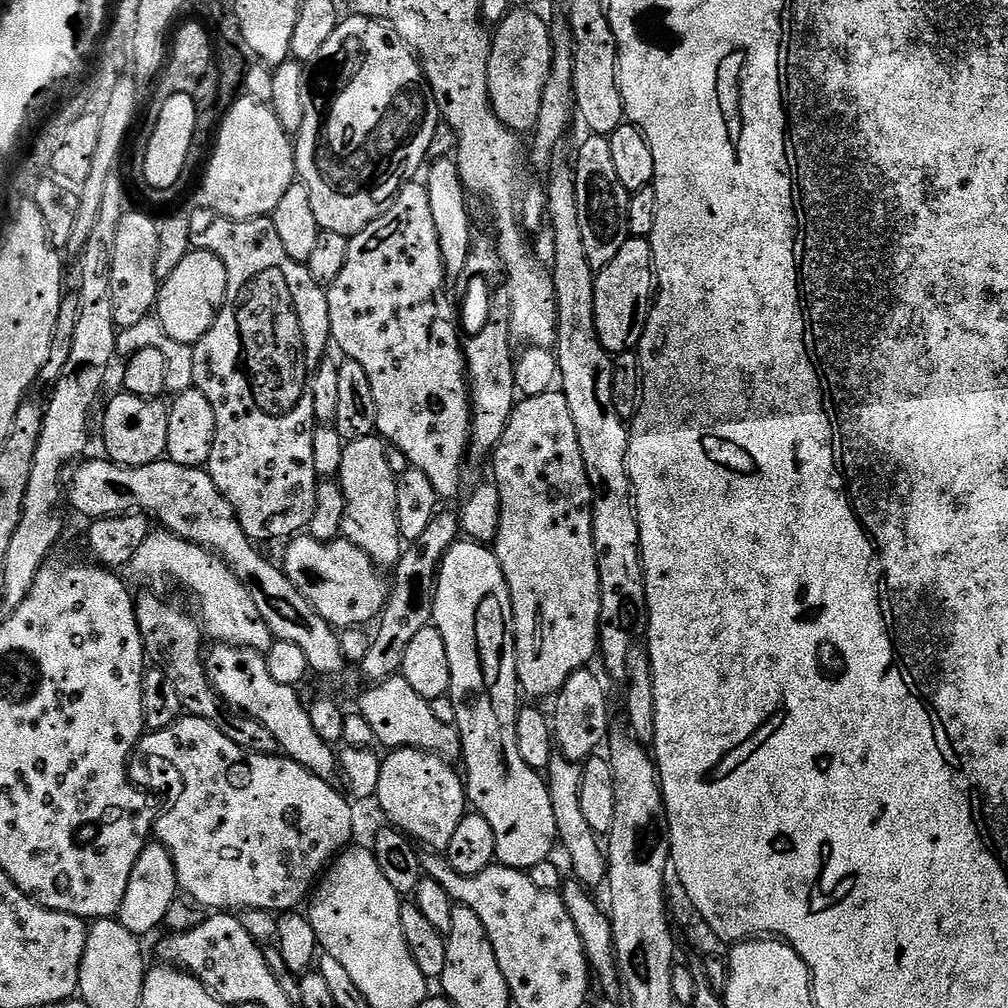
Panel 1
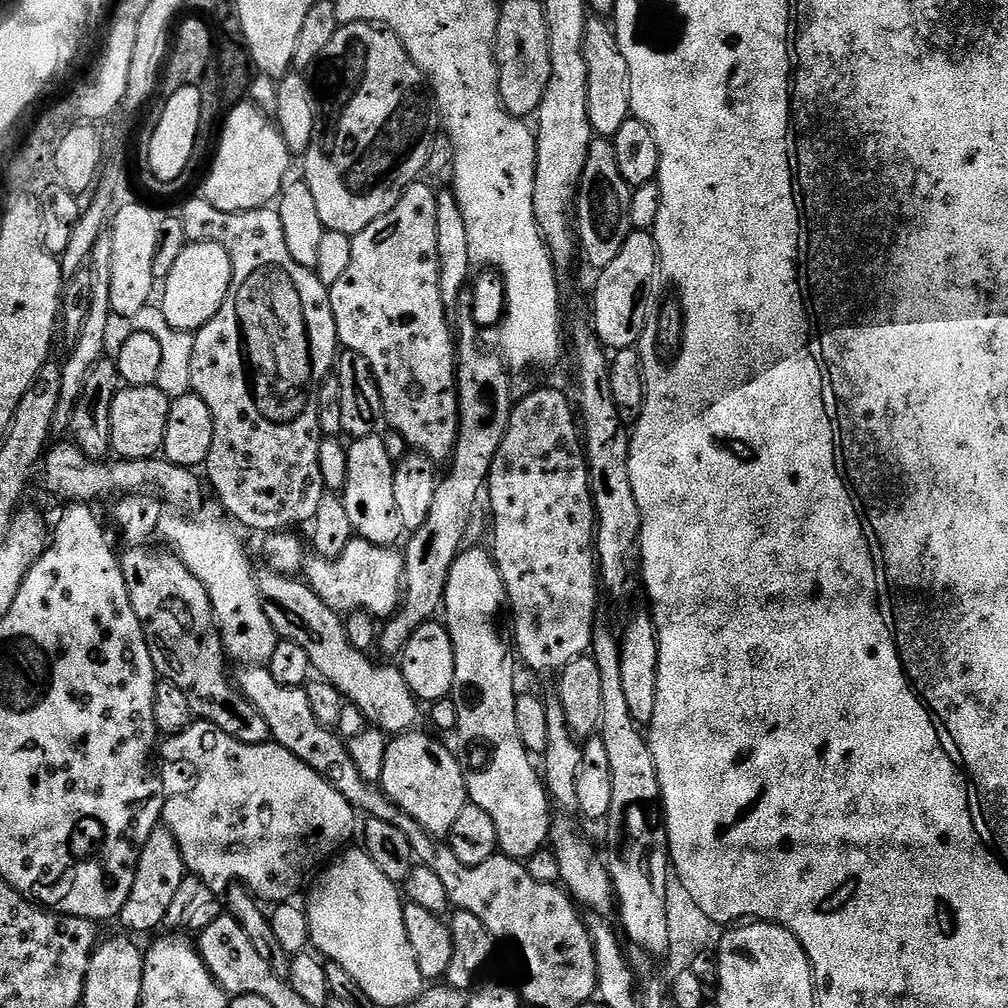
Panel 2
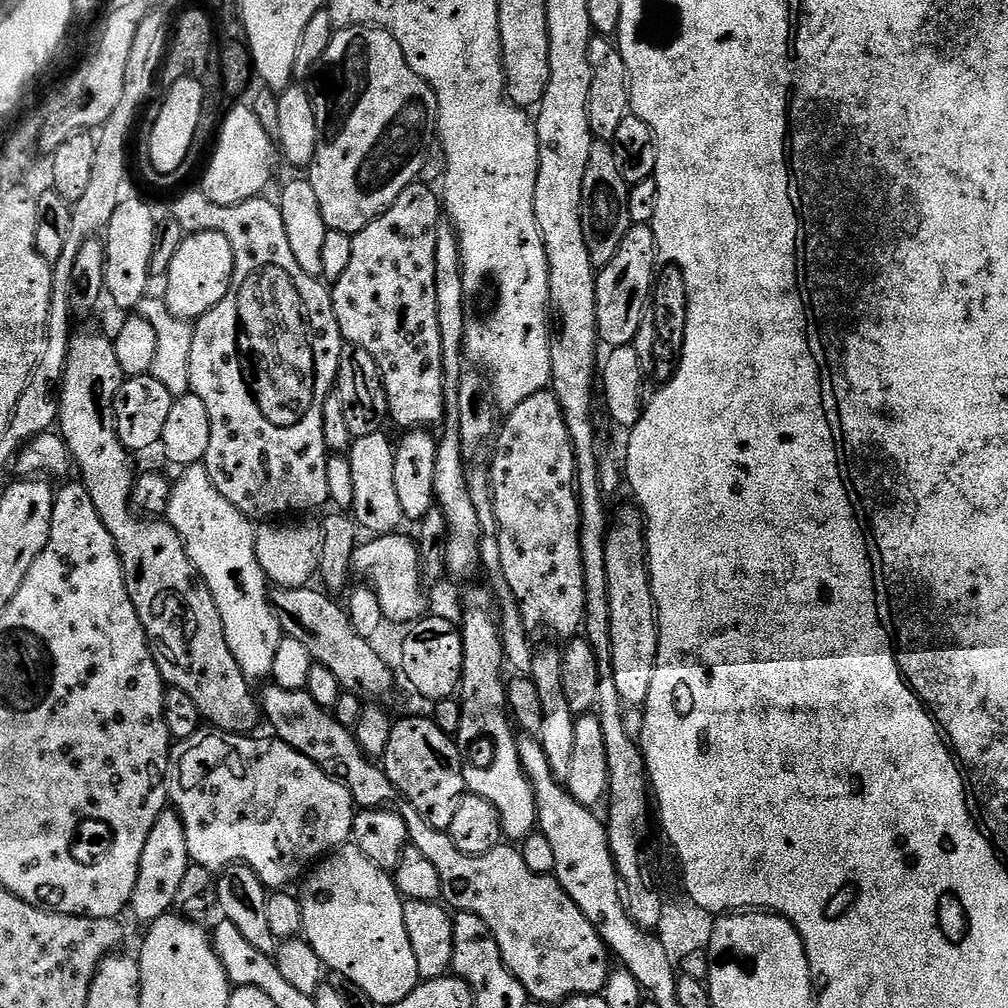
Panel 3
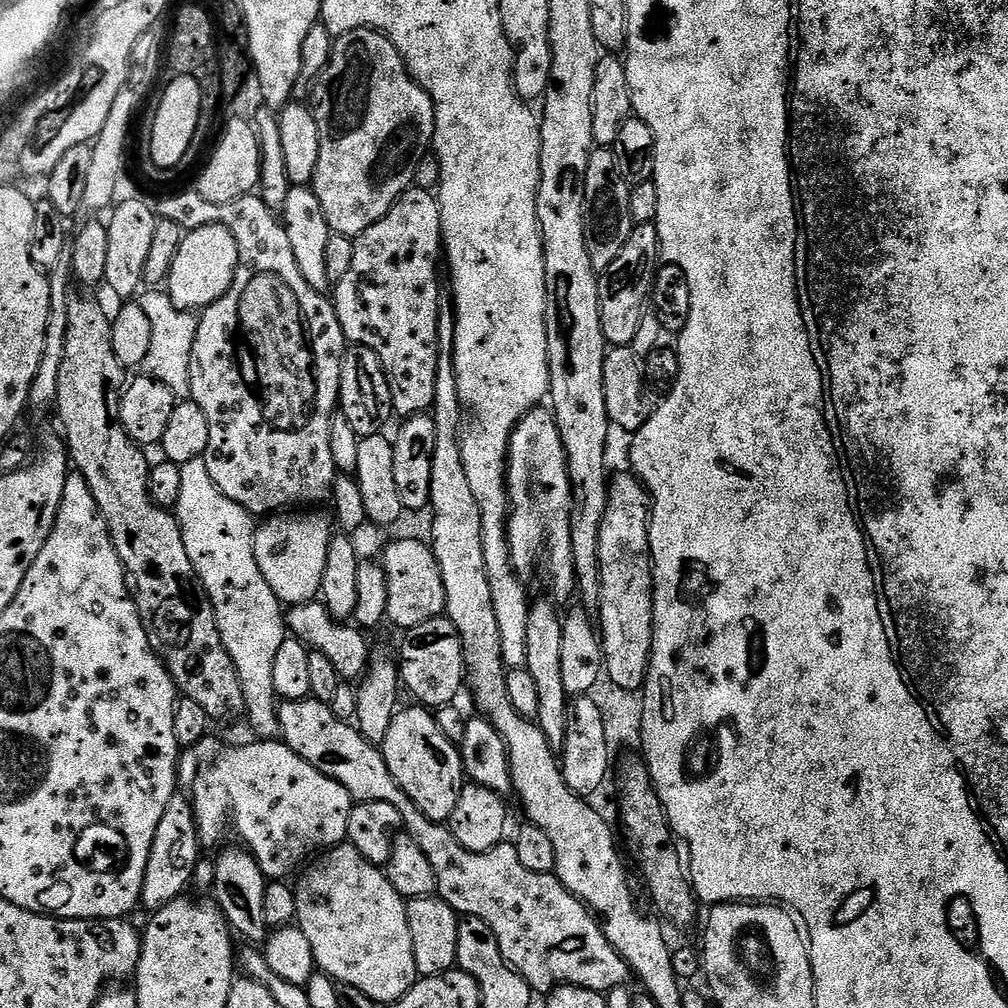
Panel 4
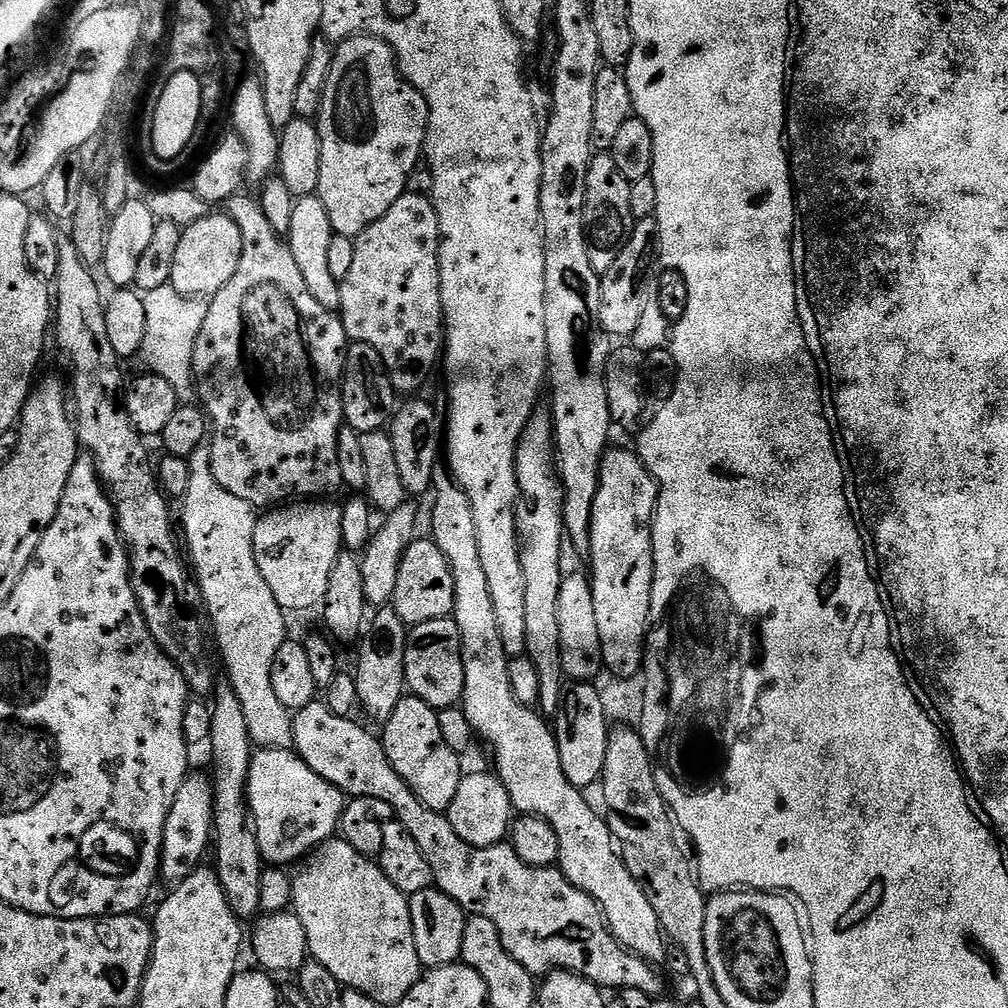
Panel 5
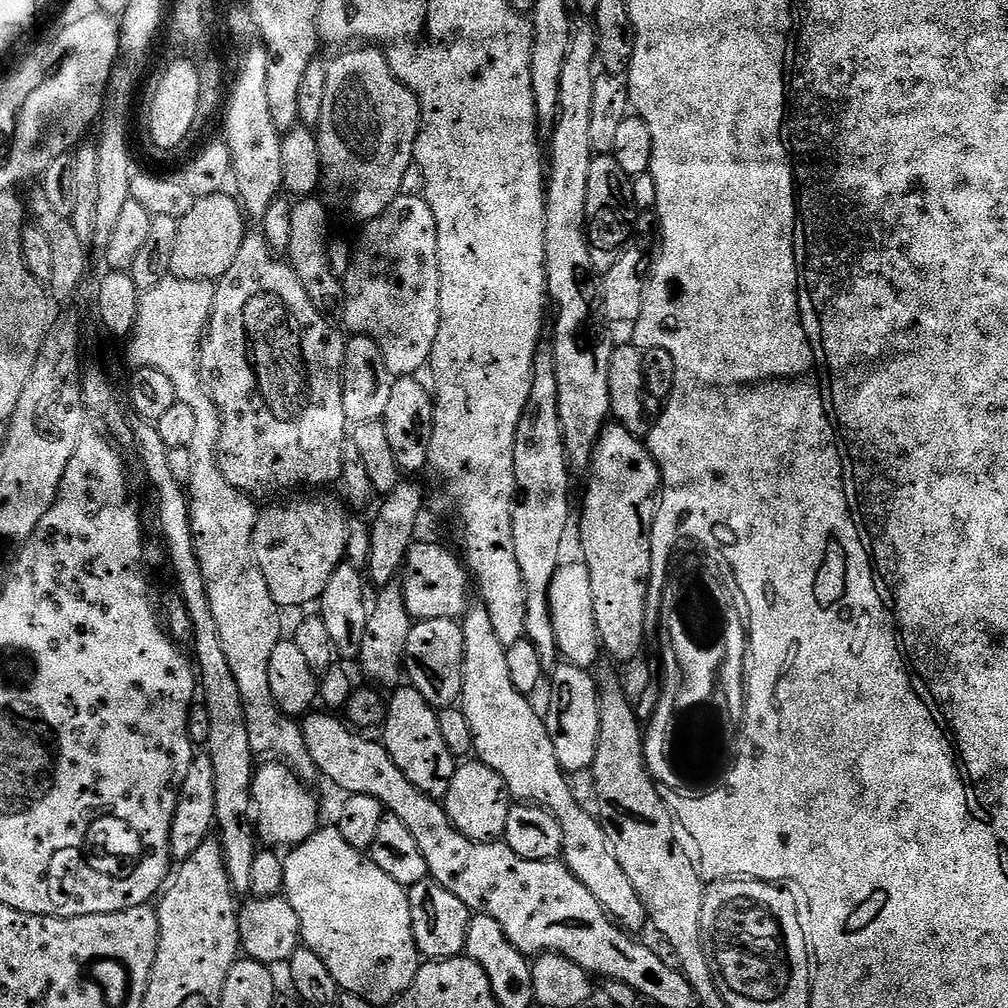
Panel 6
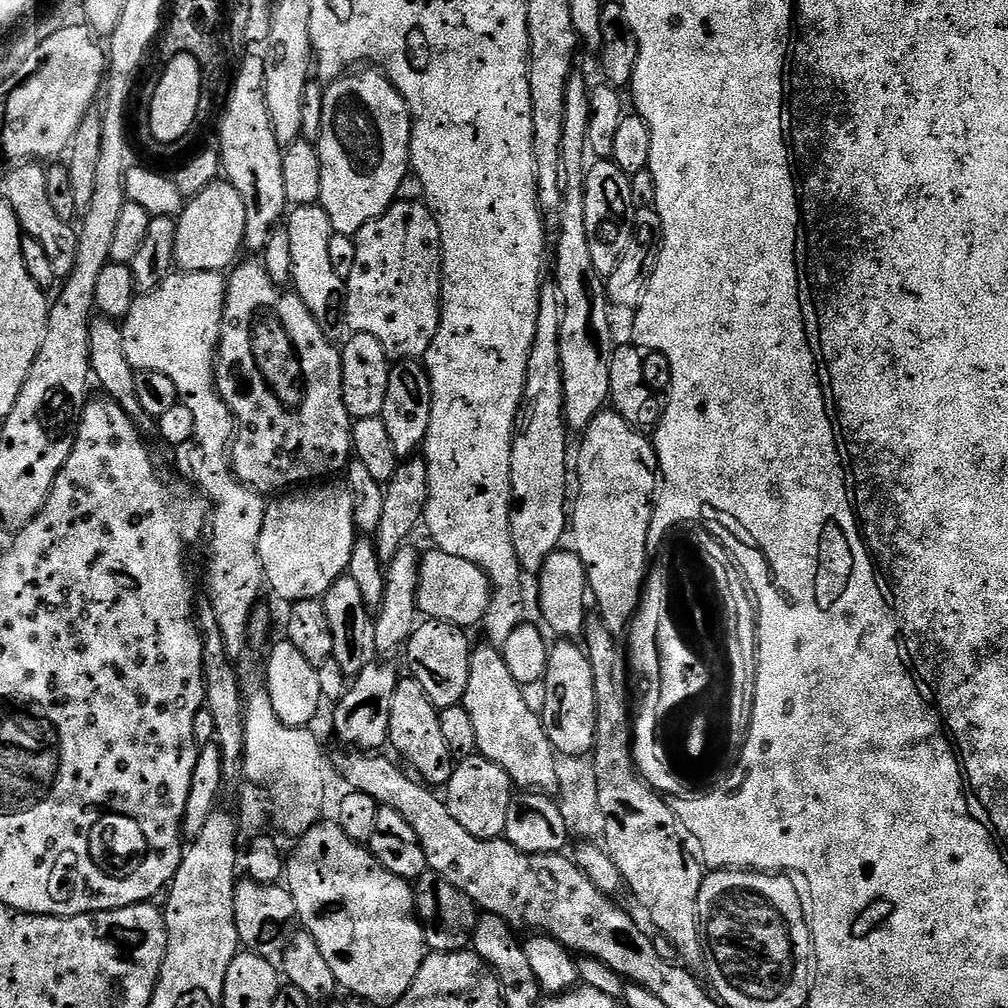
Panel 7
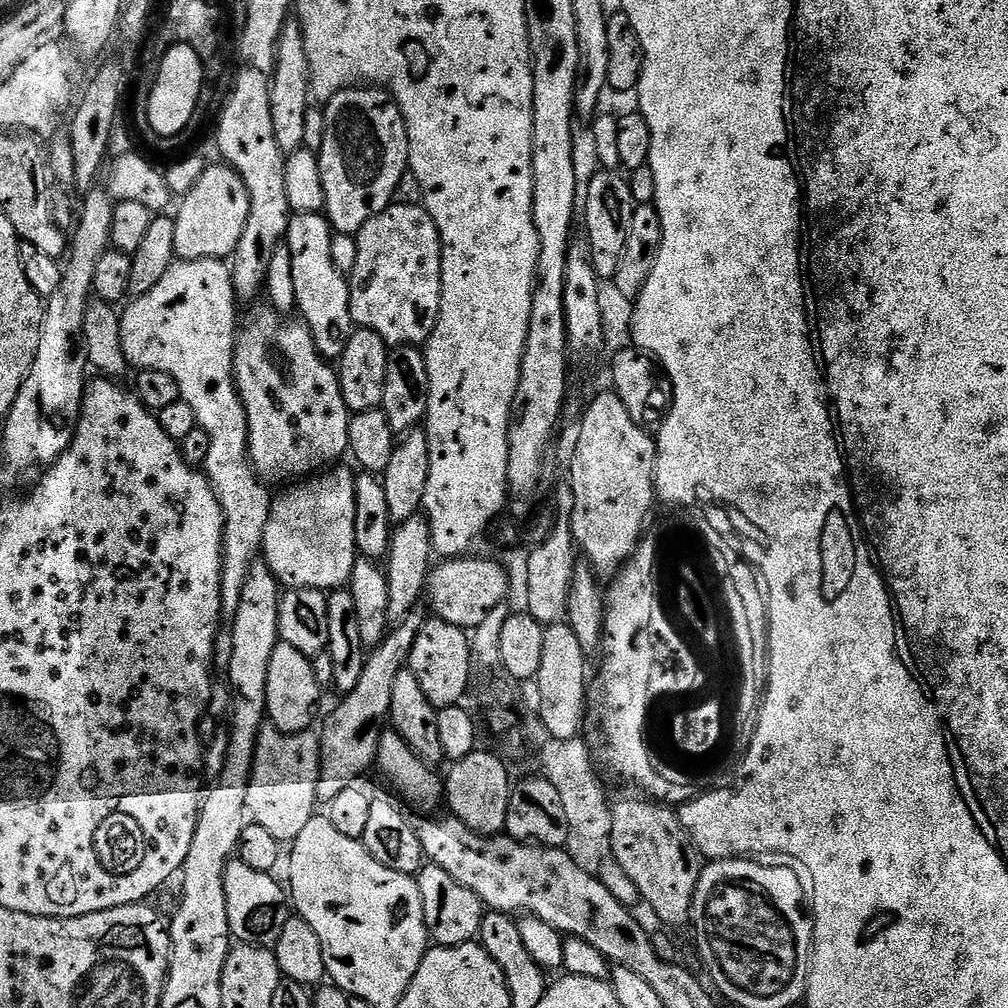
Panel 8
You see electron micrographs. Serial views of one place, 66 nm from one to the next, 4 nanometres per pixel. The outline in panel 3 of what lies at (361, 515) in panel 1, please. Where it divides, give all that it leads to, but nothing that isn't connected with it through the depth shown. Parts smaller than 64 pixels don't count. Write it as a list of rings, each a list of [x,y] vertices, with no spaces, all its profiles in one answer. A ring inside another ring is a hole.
[[[381,430],[374,434],[357,436],[346,455],[350,462],[350,471],[354,473],[354,502],[350,512],[357,525],[364,528],[373,537],[395,533],[399,524],[405,523],[402,505],[398,503],[398,493],[394,487],[394,458],[396,450],[394,440]]]

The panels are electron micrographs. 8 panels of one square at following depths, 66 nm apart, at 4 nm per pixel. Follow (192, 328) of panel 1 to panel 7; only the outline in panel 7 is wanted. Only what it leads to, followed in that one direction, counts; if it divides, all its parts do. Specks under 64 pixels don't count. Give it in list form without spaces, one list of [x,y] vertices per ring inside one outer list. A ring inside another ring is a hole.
[[[217,179],[216,183],[206,186],[199,194],[191,197],[184,205],[184,211],[176,220],[176,263],[181,272],[219,272],[224,268],[231,269],[237,263],[236,255],[244,248],[246,234],[246,202],[242,202],[242,194],[234,190],[227,179]]]

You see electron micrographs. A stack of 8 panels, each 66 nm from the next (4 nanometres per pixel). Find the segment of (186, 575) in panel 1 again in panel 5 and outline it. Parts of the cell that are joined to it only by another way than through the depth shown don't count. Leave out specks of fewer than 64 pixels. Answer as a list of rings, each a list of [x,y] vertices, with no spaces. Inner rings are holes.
[[[207,446],[194,450],[194,454],[187,457],[187,462],[190,466],[190,487],[182,498],[184,509],[178,512],[178,524],[182,529],[186,556],[194,571],[200,599],[210,621],[215,651],[216,648],[220,651],[224,668],[228,671],[227,683],[241,702],[251,743],[257,749],[291,749],[293,713],[286,706],[282,706],[281,700],[275,696],[274,681],[270,678],[274,670],[274,657],[278,655],[278,649],[283,646],[289,632],[284,625],[286,613],[278,606],[278,602],[274,602],[274,594],[270,594],[270,586],[266,586],[266,578],[262,578],[262,570],[258,570],[258,562],[254,558],[254,526],[258,519],[257,513],[250,502],[242,502],[242,498],[230,494],[230,490],[222,490],[222,486],[218,486],[214,470],[210,470],[210,450]]]

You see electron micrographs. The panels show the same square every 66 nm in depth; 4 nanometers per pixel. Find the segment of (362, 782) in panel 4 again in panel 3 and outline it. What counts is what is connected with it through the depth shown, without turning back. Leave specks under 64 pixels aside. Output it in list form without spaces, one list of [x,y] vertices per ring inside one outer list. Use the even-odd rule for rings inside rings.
[[[268,686],[264,692],[264,700],[262,696],[262,716],[267,723],[268,720],[272,723],[272,728],[276,731],[273,733],[279,740],[286,742],[294,750],[306,754],[306,758],[310,758],[310,762],[319,766],[327,776],[333,776],[334,779],[345,784],[357,809],[394,805],[395,811],[399,812],[406,822],[411,847],[422,850],[422,855],[434,865],[434,870],[438,870],[438,878],[442,878],[443,903],[456,912],[474,914],[482,918],[486,926],[490,926],[498,942],[498,950],[502,954],[504,965],[512,971],[514,978],[518,978],[518,982],[522,982],[522,986],[535,1003],[537,1000],[540,1004],[559,1005],[571,996],[594,996],[603,993],[610,971],[608,948],[598,934],[598,930],[586,918],[586,914],[582,914],[582,910],[578,910],[578,906],[574,906],[574,902],[564,893],[555,875],[534,874],[534,870],[526,866],[523,851],[508,842],[501,842],[494,850],[481,856],[462,854],[462,850],[454,846],[445,829],[430,826],[430,822],[426,822],[426,818],[422,818],[422,814],[418,814],[418,810],[414,810],[410,802],[401,798],[399,790],[392,785],[383,767],[373,762],[358,746],[355,735],[349,729],[343,728],[331,711],[320,708],[318,702],[314,702],[314,698],[310,698],[306,690],[291,692]]]

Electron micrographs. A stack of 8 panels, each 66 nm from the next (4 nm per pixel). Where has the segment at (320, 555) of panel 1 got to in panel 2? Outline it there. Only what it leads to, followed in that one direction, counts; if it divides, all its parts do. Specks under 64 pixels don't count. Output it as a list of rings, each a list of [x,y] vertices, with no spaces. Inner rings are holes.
[[[354,538],[348,543],[346,550],[342,550],[342,554],[331,558],[313,555],[305,563],[302,576],[312,587],[314,594],[318,594],[318,598],[322,598],[322,602],[326,602],[326,606],[330,606],[335,612],[349,614],[365,611],[373,618],[387,618],[395,616],[400,607],[400,597],[404,591],[404,558],[395,547],[371,544],[369,540]]]

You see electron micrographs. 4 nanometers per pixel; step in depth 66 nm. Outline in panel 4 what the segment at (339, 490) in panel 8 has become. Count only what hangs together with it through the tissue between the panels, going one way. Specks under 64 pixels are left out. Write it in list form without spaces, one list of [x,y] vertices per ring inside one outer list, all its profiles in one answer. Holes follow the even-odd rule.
[[[292,510],[265,519],[261,523],[265,524],[256,528],[254,558],[258,558],[258,570],[270,582],[270,590],[281,605],[307,604],[319,597],[322,570],[326,570],[326,554],[334,535],[333,521],[329,520],[320,510]]]

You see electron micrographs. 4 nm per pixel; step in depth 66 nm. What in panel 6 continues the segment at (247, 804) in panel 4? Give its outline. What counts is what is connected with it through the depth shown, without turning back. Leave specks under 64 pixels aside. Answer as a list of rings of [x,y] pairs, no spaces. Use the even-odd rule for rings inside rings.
[[[264,762],[255,769],[252,782],[254,825],[259,839],[268,843],[265,845],[295,846],[310,839],[316,829],[321,827],[320,804],[308,787],[295,771],[283,762]]]

